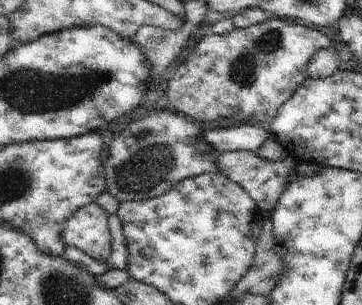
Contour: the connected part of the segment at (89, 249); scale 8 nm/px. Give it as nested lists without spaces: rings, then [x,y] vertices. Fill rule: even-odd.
[[[96,203],[82,207],[63,227],[68,248],[78,248],[97,262],[106,262],[112,253],[109,215]]]

